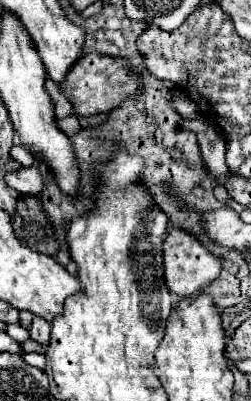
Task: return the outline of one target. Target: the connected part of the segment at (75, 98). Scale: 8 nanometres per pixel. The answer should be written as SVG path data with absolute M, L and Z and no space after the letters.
M83 52L81 58L67 70L67 76L63 82L57 84L65 96L69 98L73 112L77 116L91 116L97 112L109 112L121 100L137 90L137 78L127 72L125 60L115 60L101 56L99 52Z

